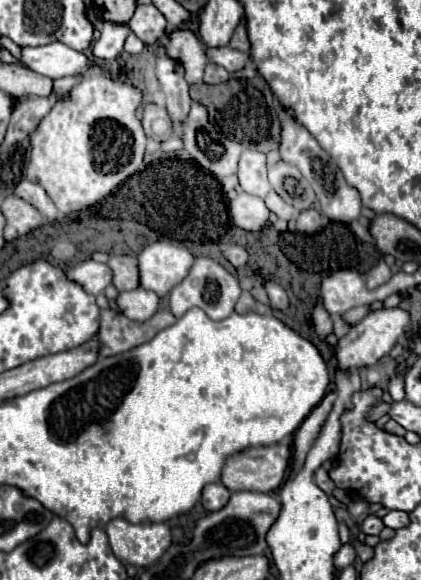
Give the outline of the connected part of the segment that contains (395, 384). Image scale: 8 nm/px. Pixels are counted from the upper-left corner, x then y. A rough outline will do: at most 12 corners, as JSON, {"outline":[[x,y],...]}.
{"outline":[[404,376],[390,378],[388,392],[394,402],[404,400]]}

